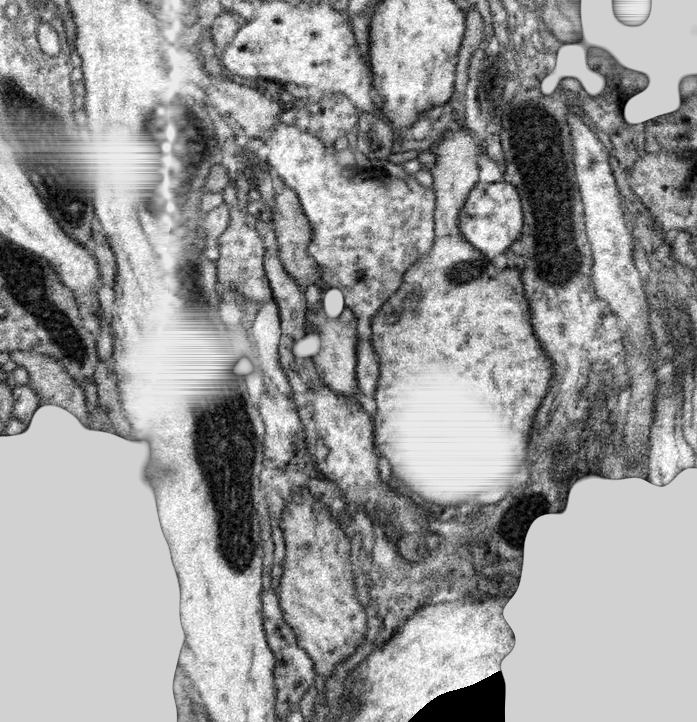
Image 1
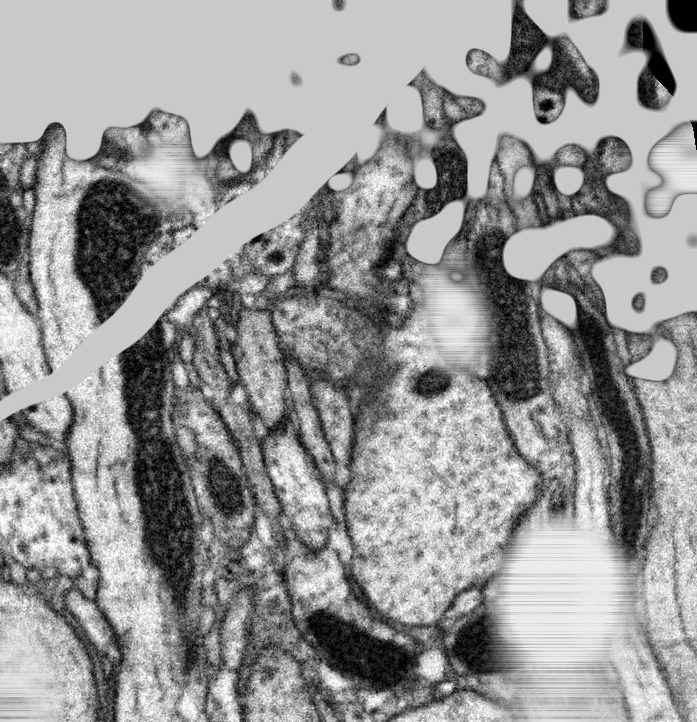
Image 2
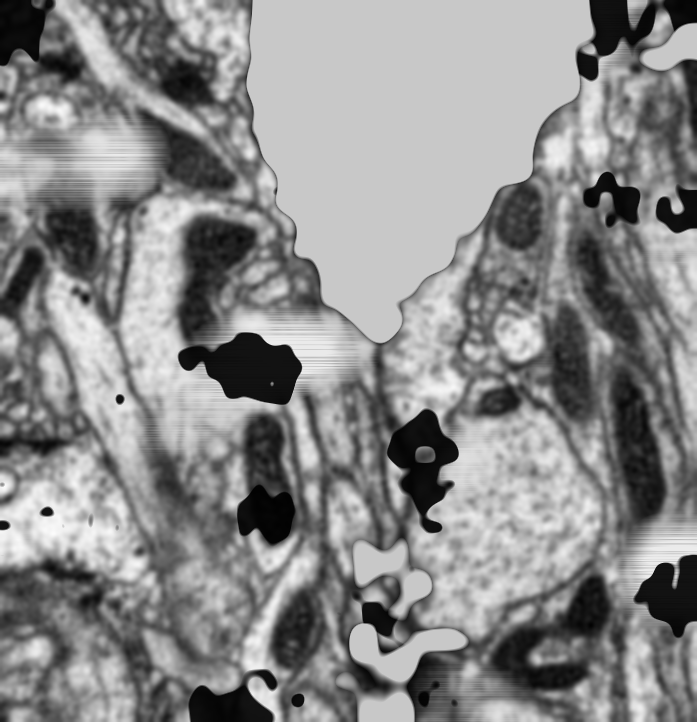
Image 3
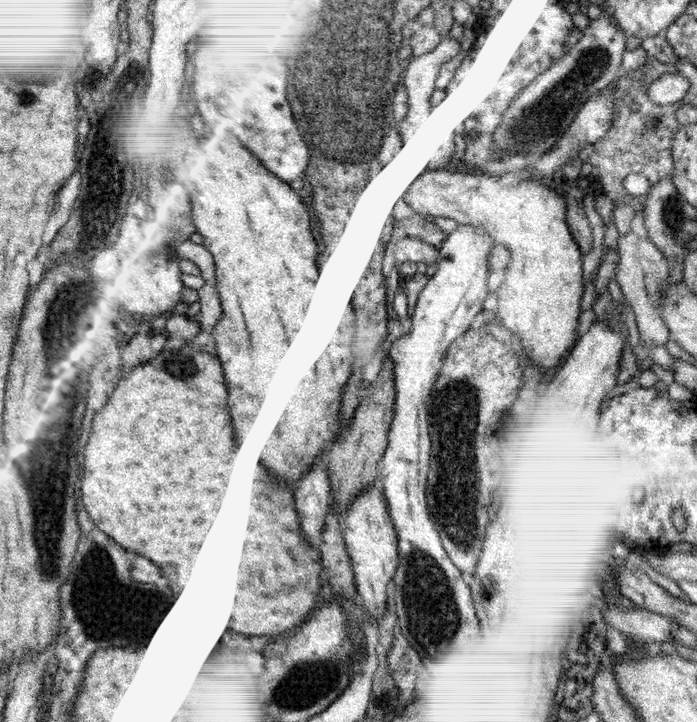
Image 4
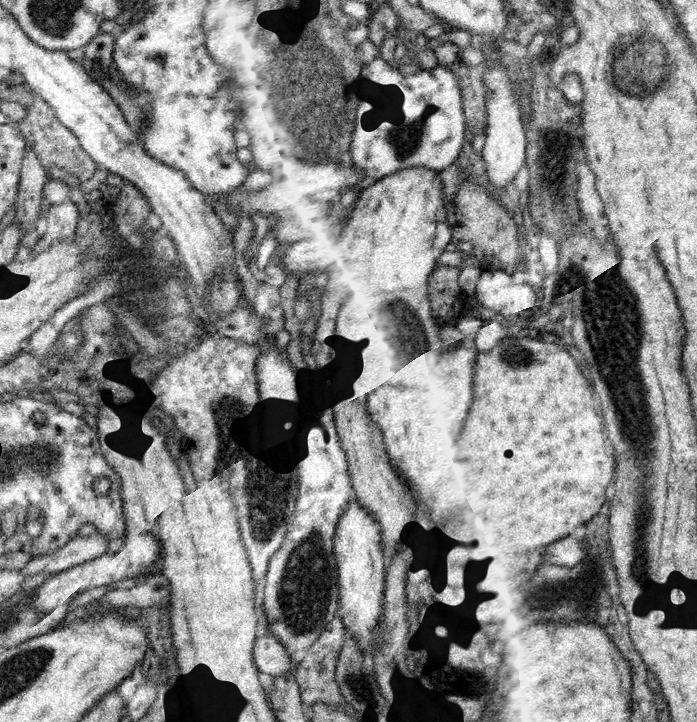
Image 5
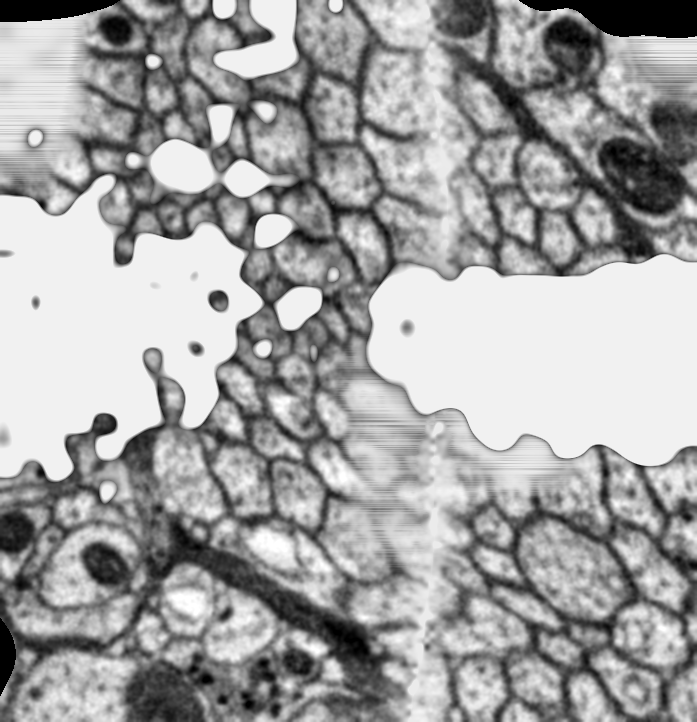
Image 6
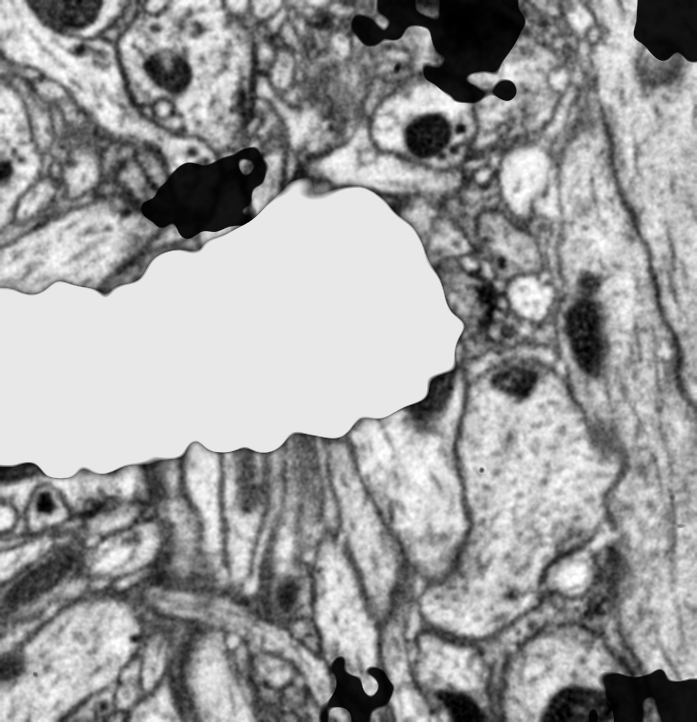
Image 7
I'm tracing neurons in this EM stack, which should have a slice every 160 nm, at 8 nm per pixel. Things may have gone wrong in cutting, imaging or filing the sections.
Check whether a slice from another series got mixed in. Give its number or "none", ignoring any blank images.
6

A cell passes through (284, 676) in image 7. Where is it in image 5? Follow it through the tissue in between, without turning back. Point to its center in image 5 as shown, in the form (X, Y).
(271, 657)

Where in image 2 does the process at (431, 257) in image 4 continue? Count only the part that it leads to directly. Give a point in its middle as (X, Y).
(189, 304)

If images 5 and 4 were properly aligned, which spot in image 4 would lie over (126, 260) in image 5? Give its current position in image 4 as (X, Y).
(561, 251)

